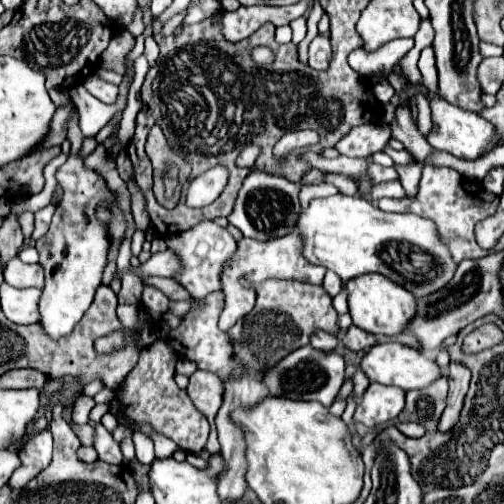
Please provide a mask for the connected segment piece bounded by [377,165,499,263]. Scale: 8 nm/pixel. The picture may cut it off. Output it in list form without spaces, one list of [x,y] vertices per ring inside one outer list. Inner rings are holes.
[[[433,165],[423,167],[419,193],[415,197],[379,199],[377,201],[377,207],[383,211],[389,211],[389,213],[415,213],[415,215],[433,219],[441,239],[447,243],[447,247],[451,251],[455,263],[461,263],[463,259],[479,259],[489,253],[477,245],[473,229],[475,229],[477,221],[493,215],[497,211],[497,205],[499,205],[499,197],[491,195],[489,191],[483,191],[481,181],[477,181],[477,185],[475,183],[471,185],[471,181],[465,179],[463,175],[459,175],[455,169],[433,167]]]

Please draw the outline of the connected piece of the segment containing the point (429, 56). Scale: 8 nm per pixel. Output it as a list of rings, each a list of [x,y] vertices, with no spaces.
[[[431,47],[421,51],[419,69],[423,75],[423,85],[427,87],[427,97],[435,95],[437,93],[437,67],[435,67],[435,55],[433,55]]]

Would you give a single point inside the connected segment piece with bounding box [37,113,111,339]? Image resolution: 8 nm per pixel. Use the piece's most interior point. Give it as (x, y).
(74, 252)

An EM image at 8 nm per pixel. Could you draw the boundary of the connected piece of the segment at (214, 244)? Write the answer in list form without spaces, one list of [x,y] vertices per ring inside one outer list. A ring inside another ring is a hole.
[[[205,219],[199,225],[183,231],[179,235],[165,237],[165,243],[167,243],[167,249],[175,251],[175,255],[179,257],[179,263],[183,263],[183,271],[179,271],[179,275],[175,275],[173,279],[179,285],[183,285],[191,297],[203,299],[207,293],[221,289],[221,271],[223,271],[225,263],[229,263],[229,259],[233,259],[235,245],[237,245],[237,241],[231,237],[231,233],[227,229]]]

